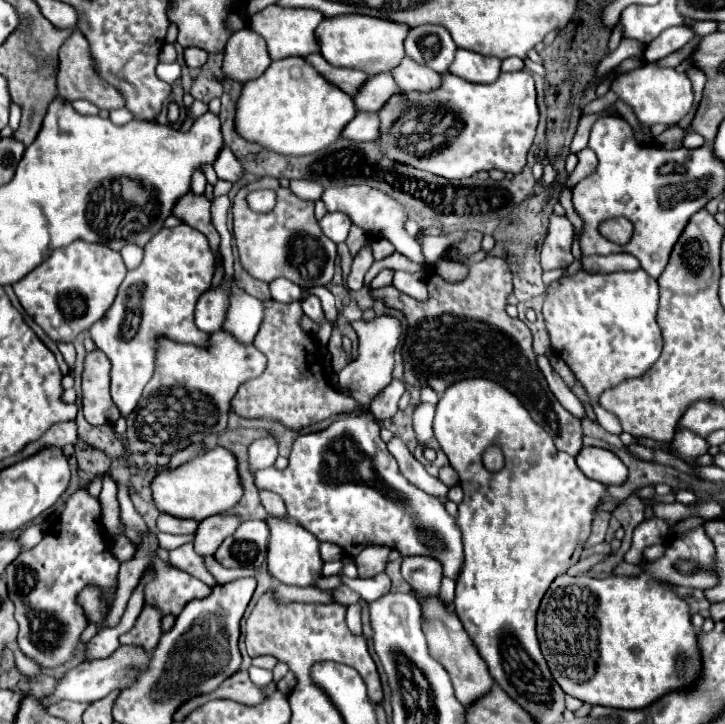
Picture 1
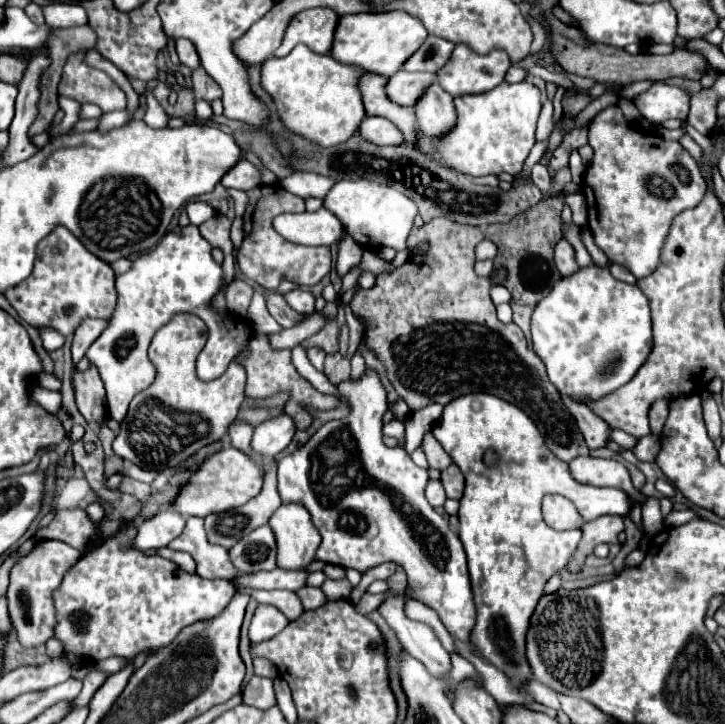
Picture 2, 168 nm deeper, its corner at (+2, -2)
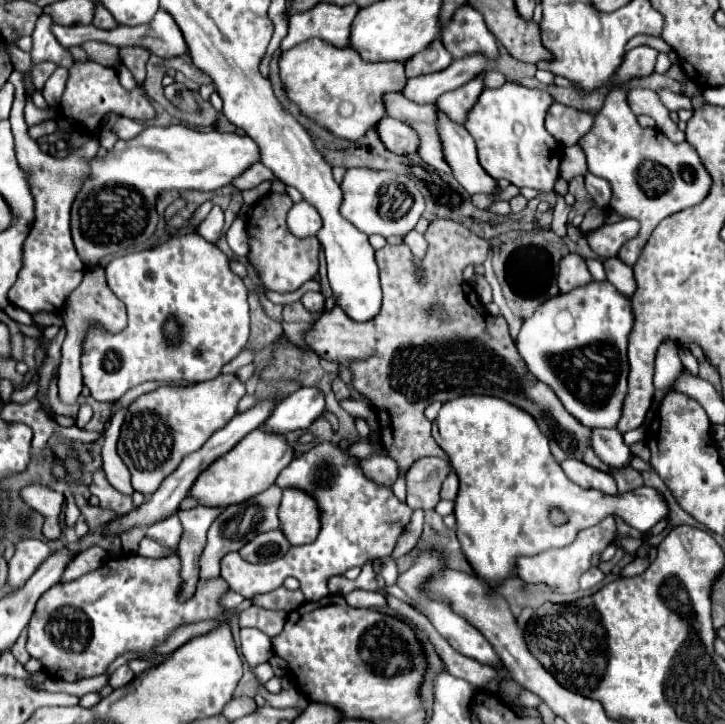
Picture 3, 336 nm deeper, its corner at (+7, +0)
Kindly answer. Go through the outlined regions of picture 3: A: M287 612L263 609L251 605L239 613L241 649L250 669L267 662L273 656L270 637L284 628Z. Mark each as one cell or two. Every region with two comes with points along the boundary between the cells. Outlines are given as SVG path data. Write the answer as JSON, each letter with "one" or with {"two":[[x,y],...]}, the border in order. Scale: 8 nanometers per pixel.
{"A":{"two":[[241,628],[245,626],[257,627],[269,637]]}}

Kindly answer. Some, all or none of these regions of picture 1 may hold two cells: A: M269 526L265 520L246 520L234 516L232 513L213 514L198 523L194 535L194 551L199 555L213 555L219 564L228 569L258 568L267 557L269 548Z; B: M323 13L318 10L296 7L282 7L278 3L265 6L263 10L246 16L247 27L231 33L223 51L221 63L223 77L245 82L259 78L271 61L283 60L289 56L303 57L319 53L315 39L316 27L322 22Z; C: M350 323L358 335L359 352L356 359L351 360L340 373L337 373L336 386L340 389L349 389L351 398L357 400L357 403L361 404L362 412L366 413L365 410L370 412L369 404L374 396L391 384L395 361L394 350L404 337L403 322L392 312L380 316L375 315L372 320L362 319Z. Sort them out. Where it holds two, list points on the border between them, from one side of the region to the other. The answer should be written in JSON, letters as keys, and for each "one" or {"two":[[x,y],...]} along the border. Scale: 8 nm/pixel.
{"A":{"two":[[243,522],[219,544],[213,555]]},"B":{"two":[[246,27],[251,28],[262,38],[271,60]]},"C":"one"}

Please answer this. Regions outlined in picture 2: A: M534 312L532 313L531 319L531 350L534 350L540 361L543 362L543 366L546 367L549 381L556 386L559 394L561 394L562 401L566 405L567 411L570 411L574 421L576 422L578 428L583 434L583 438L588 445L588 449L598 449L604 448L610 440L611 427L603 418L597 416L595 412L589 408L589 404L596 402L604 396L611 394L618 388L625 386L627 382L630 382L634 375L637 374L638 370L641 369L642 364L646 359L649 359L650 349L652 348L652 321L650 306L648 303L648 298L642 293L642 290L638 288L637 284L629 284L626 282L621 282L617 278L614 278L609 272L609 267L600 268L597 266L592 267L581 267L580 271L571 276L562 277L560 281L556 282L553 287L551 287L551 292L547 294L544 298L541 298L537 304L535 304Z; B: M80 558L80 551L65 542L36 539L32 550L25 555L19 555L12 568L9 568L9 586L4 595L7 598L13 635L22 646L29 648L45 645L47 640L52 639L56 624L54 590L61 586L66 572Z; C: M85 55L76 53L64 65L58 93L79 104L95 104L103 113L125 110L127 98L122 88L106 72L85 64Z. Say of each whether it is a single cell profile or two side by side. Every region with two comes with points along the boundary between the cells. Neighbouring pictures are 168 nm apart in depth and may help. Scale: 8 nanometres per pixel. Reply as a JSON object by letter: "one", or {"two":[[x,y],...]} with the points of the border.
{"A":{"two":[[561,395],[564,394],[572,397],[579,403],[588,404]]},"B":"one","C":"one"}

